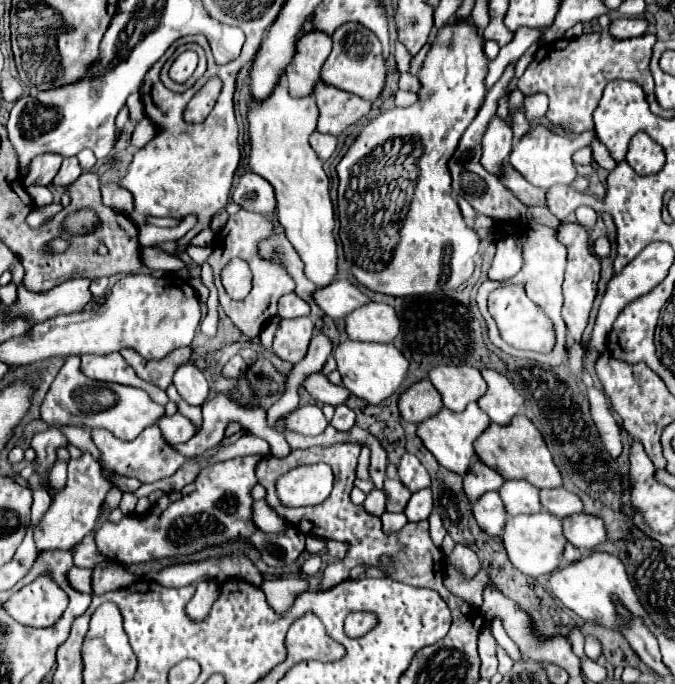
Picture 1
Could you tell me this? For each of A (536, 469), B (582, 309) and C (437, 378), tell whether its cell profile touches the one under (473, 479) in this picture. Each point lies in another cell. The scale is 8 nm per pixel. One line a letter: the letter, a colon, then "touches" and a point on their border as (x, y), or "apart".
A: touches (491, 468)
B: apart
C: apart

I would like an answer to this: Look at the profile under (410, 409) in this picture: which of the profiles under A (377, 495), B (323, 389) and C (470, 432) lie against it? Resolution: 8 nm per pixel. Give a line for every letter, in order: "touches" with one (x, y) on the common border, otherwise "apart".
A: apart
B: apart
C: touches (430, 416)

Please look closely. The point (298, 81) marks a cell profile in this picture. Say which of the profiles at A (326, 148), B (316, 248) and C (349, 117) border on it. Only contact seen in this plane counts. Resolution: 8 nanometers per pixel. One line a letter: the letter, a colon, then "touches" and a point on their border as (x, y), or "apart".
A: apart
B: touches (294, 97)
C: touches (315, 86)

